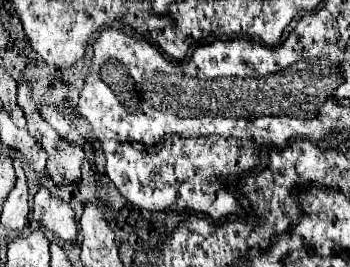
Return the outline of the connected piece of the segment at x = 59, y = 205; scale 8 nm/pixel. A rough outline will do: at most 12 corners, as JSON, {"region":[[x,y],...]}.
{"region":[[48,187],[34,197],[34,219],[64,241],[76,239],[70,203]]}

